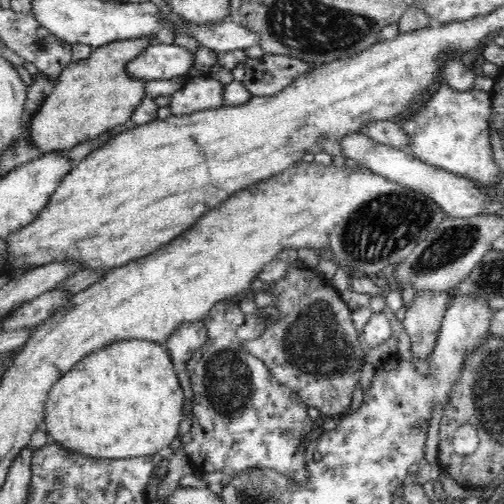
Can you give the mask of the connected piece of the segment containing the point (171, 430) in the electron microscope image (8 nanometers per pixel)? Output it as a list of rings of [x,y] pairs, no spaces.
[[[148,340],[109,343],[80,359],[50,389],[45,427],[52,442],[90,458],[151,456],[170,446],[184,420],[184,393],[164,345]]]

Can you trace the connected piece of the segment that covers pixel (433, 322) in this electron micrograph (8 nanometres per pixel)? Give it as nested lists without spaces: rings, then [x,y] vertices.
[[[424,292],[418,298],[414,298],[408,306],[403,325],[410,337],[411,350],[415,358],[429,360],[448,303],[447,292]]]

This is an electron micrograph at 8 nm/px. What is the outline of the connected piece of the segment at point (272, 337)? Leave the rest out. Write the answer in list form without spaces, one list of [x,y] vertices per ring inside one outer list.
[[[302,262],[269,291],[277,298],[273,304],[280,310],[280,320],[270,324],[257,339],[244,342],[244,349],[260,359],[304,405],[317,408],[323,418],[338,419],[349,411],[358,379],[370,368],[366,362],[362,365],[364,349],[350,308],[318,268],[308,269]]]

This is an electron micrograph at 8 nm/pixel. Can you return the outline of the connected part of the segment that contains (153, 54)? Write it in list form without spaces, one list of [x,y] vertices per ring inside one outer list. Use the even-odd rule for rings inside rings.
[[[154,42],[129,60],[125,71],[138,80],[168,80],[172,76],[185,76],[194,57],[195,54],[177,44]]]

